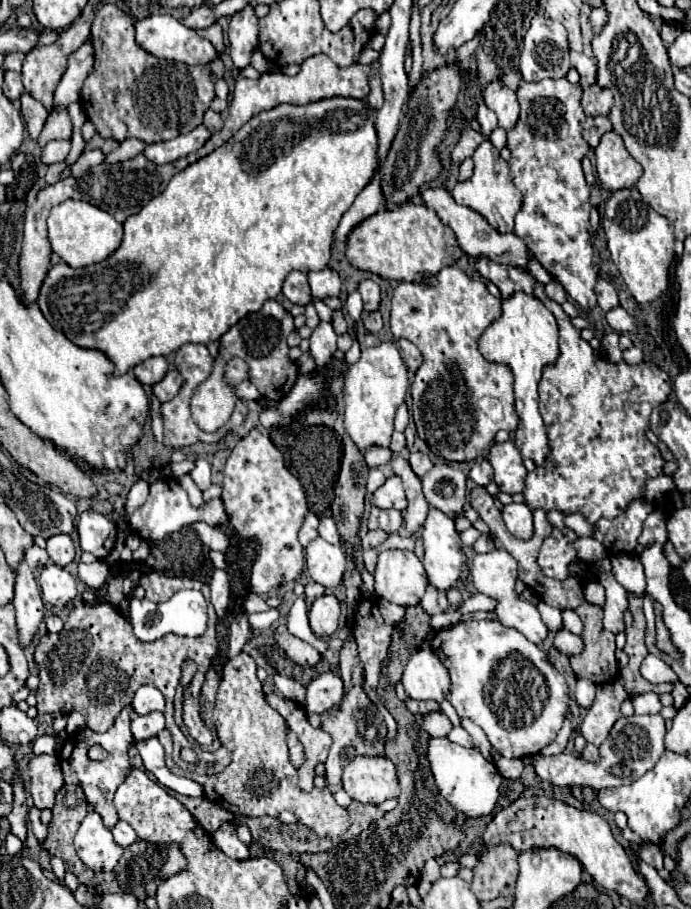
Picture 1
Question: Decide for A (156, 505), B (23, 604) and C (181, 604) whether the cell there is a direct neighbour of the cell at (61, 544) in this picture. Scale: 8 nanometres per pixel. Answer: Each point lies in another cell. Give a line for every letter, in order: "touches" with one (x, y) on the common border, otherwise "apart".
A: apart
B: apart
C: apart

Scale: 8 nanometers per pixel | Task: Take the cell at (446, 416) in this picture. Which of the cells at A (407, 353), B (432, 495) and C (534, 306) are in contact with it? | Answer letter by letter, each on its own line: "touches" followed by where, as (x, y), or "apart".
A: touches (416, 347)
B: touches (447, 461)
C: touches (501, 362)

